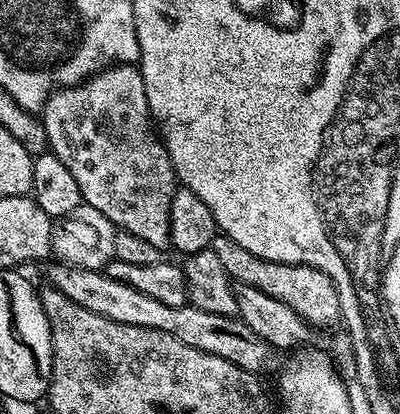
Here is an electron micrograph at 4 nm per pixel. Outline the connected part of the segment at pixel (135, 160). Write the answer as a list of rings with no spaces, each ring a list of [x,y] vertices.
[[[136,65],[108,66],[77,86],[54,90],[43,107],[43,125],[48,149],[59,156],[71,176],[75,176],[84,205],[99,208],[118,230],[135,232],[135,236],[155,244],[162,252],[172,247],[171,200],[179,183],[171,156],[149,112],[143,76]]]

